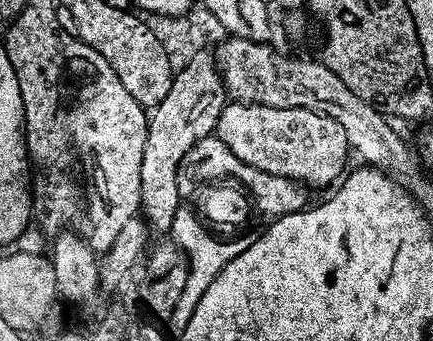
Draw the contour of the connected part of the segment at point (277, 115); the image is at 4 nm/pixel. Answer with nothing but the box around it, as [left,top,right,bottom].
[215,99,351,187]

